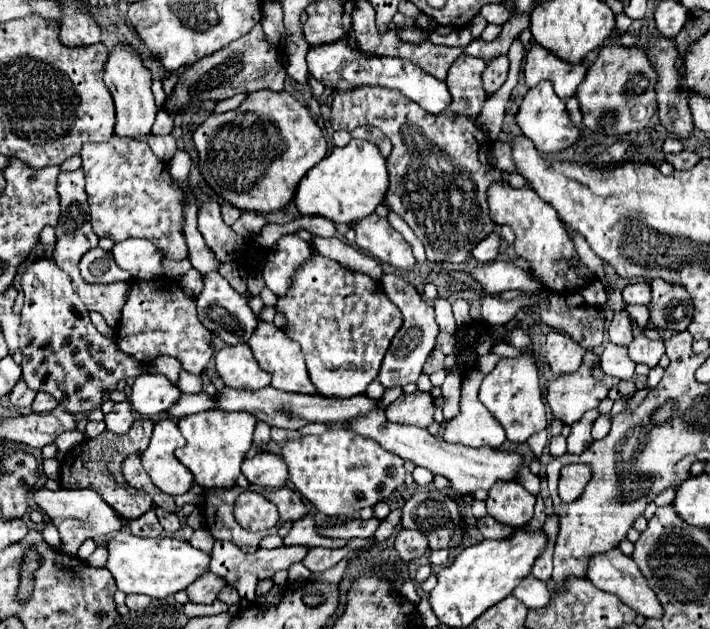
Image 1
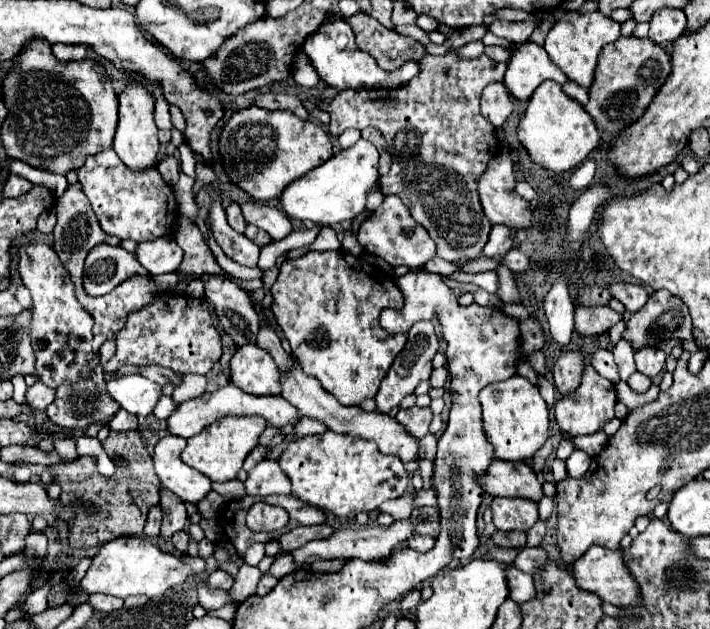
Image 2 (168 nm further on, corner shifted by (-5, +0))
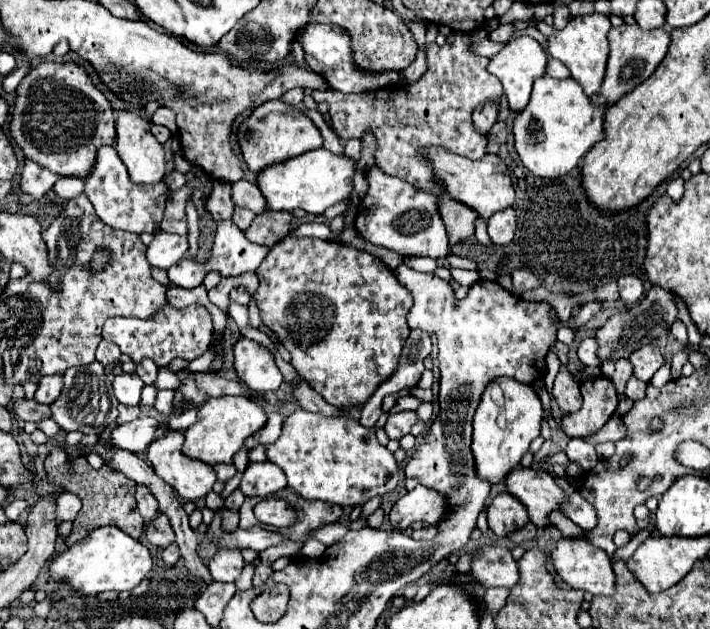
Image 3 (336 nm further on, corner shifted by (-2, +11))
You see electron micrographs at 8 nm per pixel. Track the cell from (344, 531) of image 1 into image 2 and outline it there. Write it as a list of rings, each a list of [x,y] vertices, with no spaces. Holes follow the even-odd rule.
[[[328,524],[322,526],[302,526],[302,528],[294,528],[282,536],[278,536],[278,544],[280,544],[280,552],[294,552],[298,548],[302,548],[304,544],[312,542],[312,540],[320,540],[330,536],[334,530]]]

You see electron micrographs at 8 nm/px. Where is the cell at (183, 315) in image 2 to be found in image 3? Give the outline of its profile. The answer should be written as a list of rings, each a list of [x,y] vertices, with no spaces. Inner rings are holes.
[[[167,303],[163,309],[159,309],[159,313],[155,313],[155,317],[149,317],[147,321],[137,317],[111,317],[103,325],[103,339],[113,341],[121,353],[129,355],[135,363],[141,359],[151,359],[157,367],[167,367],[177,357],[193,361],[203,355],[213,341],[213,321],[205,305],[193,303],[189,307],[177,309]]]

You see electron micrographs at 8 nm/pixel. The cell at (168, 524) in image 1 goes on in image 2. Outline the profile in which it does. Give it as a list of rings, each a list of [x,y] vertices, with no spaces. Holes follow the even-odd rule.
[[[182,530],[182,532],[174,534],[172,544],[174,544],[174,548],[176,548],[176,554],[178,554],[178,556],[186,556],[186,554],[188,554],[188,540],[190,540],[190,536],[188,536],[188,532],[186,532],[186,530]]]

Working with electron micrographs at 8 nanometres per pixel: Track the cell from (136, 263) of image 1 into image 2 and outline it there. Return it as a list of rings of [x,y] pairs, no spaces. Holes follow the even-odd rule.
[[[162,236],[158,240],[142,242],[136,250],[138,262],[152,274],[168,274],[176,272],[182,262],[182,248],[176,244],[172,236]]]

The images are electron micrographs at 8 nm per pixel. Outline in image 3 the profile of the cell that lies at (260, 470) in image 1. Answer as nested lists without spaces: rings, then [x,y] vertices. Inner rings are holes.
[[[263,461],[263,463],[249,463],[239,489],[247,495],[259,495],[259,497],[267,497],[269,493],[281,491],[287,487],[287,479],[283,477],[283,469],[279,469],[277,465],[271,465],[271,461]]]

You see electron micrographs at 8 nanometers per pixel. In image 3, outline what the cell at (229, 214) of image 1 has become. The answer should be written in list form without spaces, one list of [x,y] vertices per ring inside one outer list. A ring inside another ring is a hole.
[[[235,207],[235,211],[233,211],[233,217],[231,217],[231,221],[241,229],[241,231],[245,231],[247,227],[249,227],[249,223],[253,221],[253,217],[255,217],[255,213],[251,213],[249,209],[243,209],[243,207]]]

